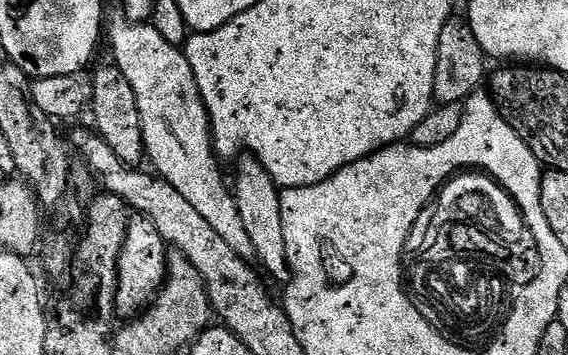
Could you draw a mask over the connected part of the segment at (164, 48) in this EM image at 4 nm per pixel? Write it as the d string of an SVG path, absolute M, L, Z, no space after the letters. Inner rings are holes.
M118 18L113 25L108 25L107 40L113 43L112 63L123 70L127 82L131 82L131 90L135 90L135 102L139 102L139 122L143 130L143 142L148 163L153 163L156 175L167 181L199 214L212 229L235 250L244 260L252 261L256 257L255 246L251 244L251 237L243 227L243 218L239 218L237 201L234 200L227 176L221 173L222 165L213 150L213 131L209 125L209 115L205 109L203 98L199 94L199 86L195 82L195 74L191 70L191 62L187 62L184 51L178 45L167 42L159 30L153 28L149 22L134 22Z

